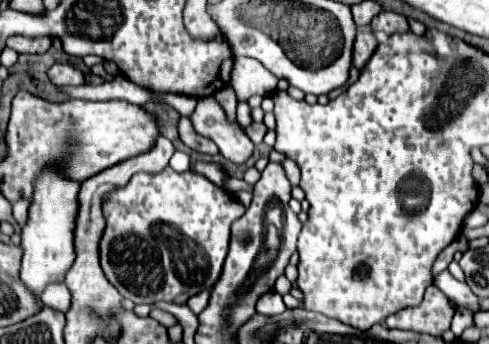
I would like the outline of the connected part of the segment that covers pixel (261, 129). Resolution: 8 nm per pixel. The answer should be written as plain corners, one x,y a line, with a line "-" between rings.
254,122
254,124
250,124
250,126
246,126
246,128
242,128
242,130
244,130
252,140
258,140
258,144
262,142
264,134
268,132
268,128
266,128
264,124
256,124
256,122

